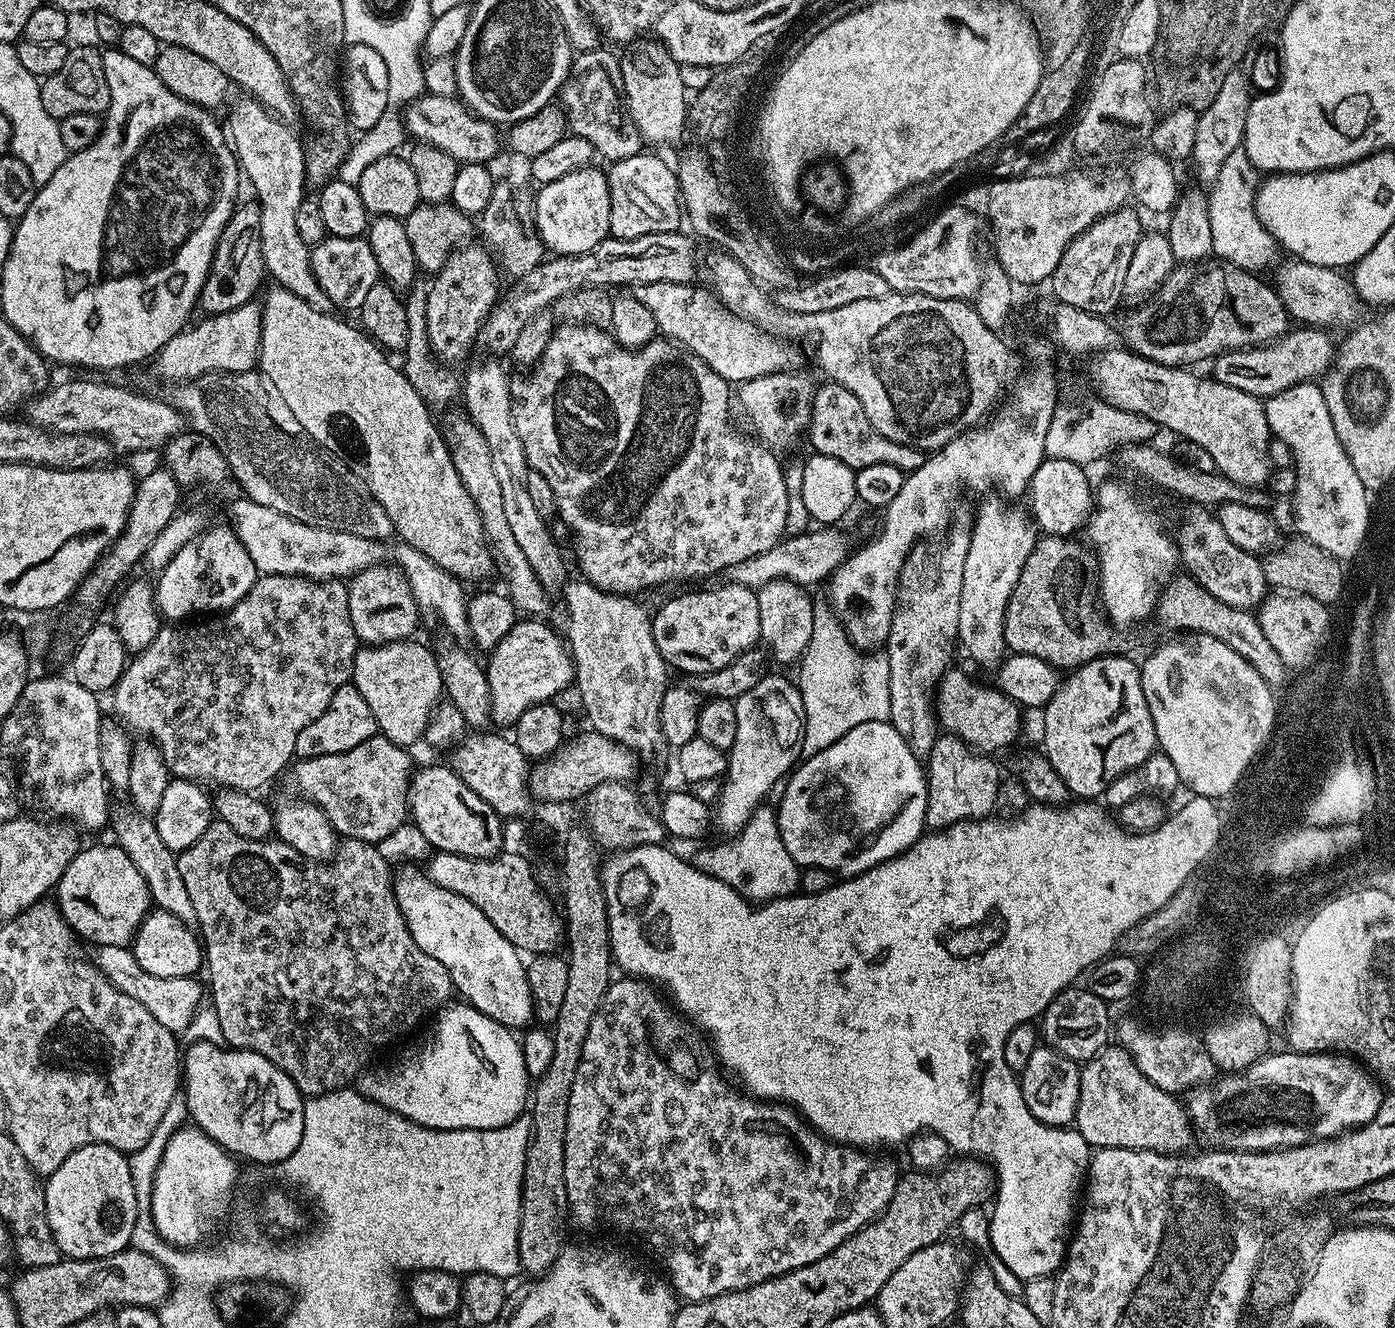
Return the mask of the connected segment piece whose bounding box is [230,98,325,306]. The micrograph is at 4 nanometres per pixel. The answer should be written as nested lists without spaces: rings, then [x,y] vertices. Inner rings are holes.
[[[242,98],[232,108],[232,132],[230,128],[230,144],[234,149],[236,163],[243,175],[252,183],[256,191],[255,199],[260,206],[260,237],[262,238],[262,256],[267,275],[272,276],[277,285],[302,298],[306,302],[317,306],[325,303],[324,291],[318,286],[318,282],[312,273],[312,257],[310,245],[302,242],[298,235],[298,229],[294,223],[294,214],[298,214],[298,206],[306,199],[306,177],[304,174],[304,158],[306,155],[305,145],[300,145],[295,134],[291,132],[289,125],[279,116],[272,115],[257,100]]]

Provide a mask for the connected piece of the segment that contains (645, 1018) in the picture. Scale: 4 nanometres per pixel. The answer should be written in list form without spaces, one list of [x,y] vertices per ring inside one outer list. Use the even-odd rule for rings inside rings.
[[[616,978],[609,983],[602,1006],[596,1011],[594,1022],[590,1022],[590,1034],[586,1036],[582,1058],[578,1062],[578,1074],[574,1074],[574,1086],[570,1090],[570,1110],[566,1114],[564,1139],[564,1173],[570,1216],[575,1223],[577,1220],[584,1228],[605,1224],[608,1228],[641,1236],[660,1255],[672,1291],[681,1301],[691,1302],[709,1300],[724,1292],[737,1292],[793,1272],[795,1268],[810,1262],[818,1262],[818,1258],[830,1254],[830,1250],[846,1242],[846,1238],[853,1236],[859,1228],[866,1227],[884,1213],[890,1198],[894,1198],[898,1179],[898,1171],[890,1161],[875,1160],[872,1157],[875,1155],[867,1151],[837,1144],[817,1132],[795,1108],[787,1104],[758,1100],[745,1094],[739,1087],[731,1088],[724,1081],[725,1073],[718,1067],[715,1051],[709,1041],[694,1030],[679,1011],[673,1010],[669,1001],[649,981],[620,979],[624,980]]]

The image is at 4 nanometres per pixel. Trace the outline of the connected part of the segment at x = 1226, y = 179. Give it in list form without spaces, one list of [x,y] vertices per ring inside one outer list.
[[[1243,147],[1234,150],[1228,163],[1222,166],[1222,170],[1218,170],[1218,178],[1211,181],[1208,209],[1213,253],[1225,264],[1233,264],[1235,268],[1260,274],[1263,273],[1263,268],[1271,269],[1277,263],[1278,243],[1270,235],[1268,228],[1262,226],[1256,213],[1257,187],[1258,176],[1250,158],[1244,153]]]

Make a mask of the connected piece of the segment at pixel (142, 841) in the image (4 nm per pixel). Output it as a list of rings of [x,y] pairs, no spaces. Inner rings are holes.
[[[126,806],[117,816],[115,813],[111,817],[110,828],[116,831],[115,843],[119,844],[122,850],[126,850],[130,862],[138,866],[138,874],[142,874],[148,892],[152,895],[152,904],[158,908],[165,908],[183,924],[195,925],[194,902],[190,902],[190,893],[186,890],[186,885],[182,883],[182,874],[178,874],[177,853],[172,852],[170,847],[162,842],[153,821],[137,812],[134,807]]]

